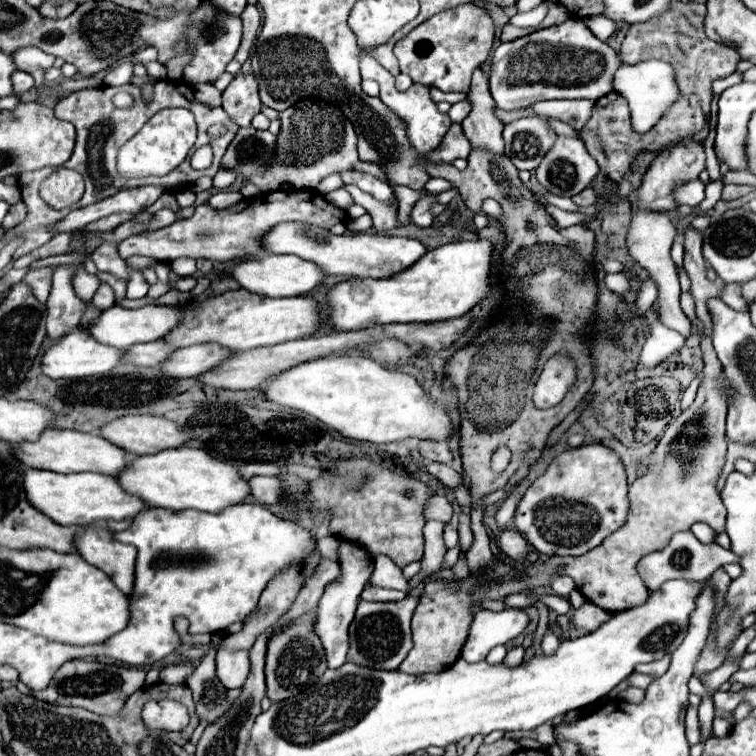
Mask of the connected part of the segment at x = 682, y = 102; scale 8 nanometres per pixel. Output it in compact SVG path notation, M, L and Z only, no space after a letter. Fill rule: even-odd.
M673 1L669 7L669 13L651 19L647 23L631 25L627 31L627 37L621 45L621 61L623 63L641 63L647 59L661 59L673 65L675 69L675 81L681 87L681 97L669 107L663 117L657 123L683 123L681 127L681 139L689 141L693 135L697 135L703 125L707 123L707 117L701 109L699 95L713 95L711 83L715 79L727 77L737 69L737 63L741 61L741 55L737 55L735 49L727 49L721 43L715 43L705 37L703 33L703 17L705 17L705 5L703 3L681 3Z

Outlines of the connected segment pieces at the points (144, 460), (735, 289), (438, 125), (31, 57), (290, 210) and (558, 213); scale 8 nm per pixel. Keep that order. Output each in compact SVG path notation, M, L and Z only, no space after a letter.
M177 447L163 449L153 455L133 457L133 465L115 477L117 483L129 493L139 497L147 507L165 509L197 509L197 511L219 511L225 505L235 505L249 495L249 485L241 479L231 463L215 461L203 449Z
M725 285L725 291L723 291L721 299L723 299L731 309L735 309L735 311L743 311L743 313L749 311L745 299L743 299L741 293L739 293L739 285Z
M361 55L361 77L369 77L369 79L375 79L375 81L379 83L379 87L381 87L379 99L381 99L389 109L393 109L393 111L407 123L409 141L413 143L413 147L415 147L421 155L433 151L433 149L441 143L443 135L449 131L451 119L449 119L449 115L441 113L441 111L437 109L437 105L431 101L431 97L429 97L429 87L425 87L425 85L411 85L405 93L397 91L397 89L395 89L393 75L391 75L385 67L381 67L375 59L371 59L371 57L367 57L367 55Z
M23 47L13 53L17 69L29 73L35 79L35 85L43 85L43 75L49 67L53 67L55 57L43 53L37 47Z
M271 191L261 193L253 199L243 199L241 203L215 211L207 203L199 205L189 219L177 219L173 225L133 235L117 245L119 257L129 259L133 255L151 257L158 262L171 262L177 257L193 257L193 259L211 259L211 261L239 261L245 257L253 257L259 253L259 237L269 231L273 225L283 221L303 221L323 229L331 229L335 223L343 221L343 209L331 205L323 195L317 191Z
M547 205L545 209L553 215L553 219L559 223L559 227L571 227L571 225L579 225L579 223L589 225L593 221L591 217L587 217L583 213L567 213L567 211L561 211L561 209L553 207L553 205Z

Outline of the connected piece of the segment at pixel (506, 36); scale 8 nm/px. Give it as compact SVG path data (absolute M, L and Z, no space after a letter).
M507 23L503 27L503 33L501 33L501 41L511 41L511 39L517 39L517 37L523 37L523 35L529 35L533 29L517 29L513 27L511 23Z

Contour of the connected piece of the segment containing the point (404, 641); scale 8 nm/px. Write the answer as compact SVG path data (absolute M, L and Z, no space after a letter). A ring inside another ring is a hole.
M407 595L401 601L389 601L389 603L371 603L361 601L355 613L355 619L349 625L349 653L347 661L353 661L361 667L369 669L385 669L385 671L397 671L403 659L407 657L411 649L411 617L417 609L419 597Z

